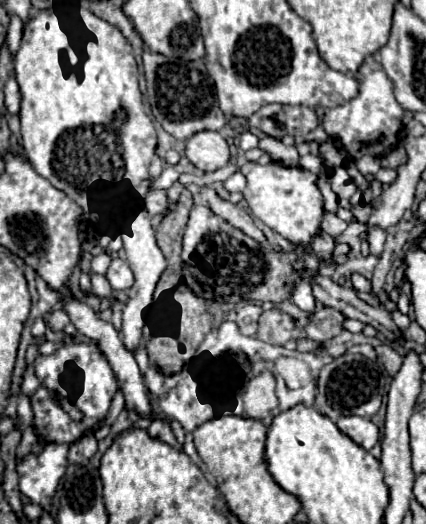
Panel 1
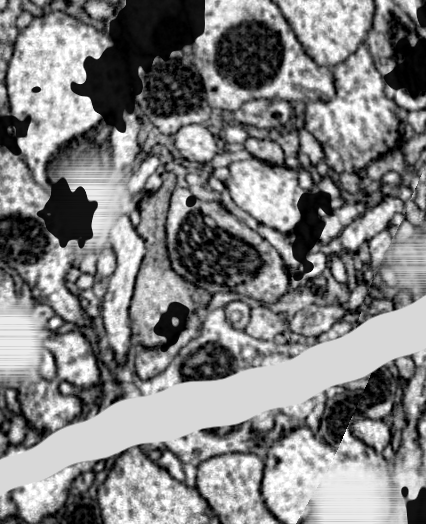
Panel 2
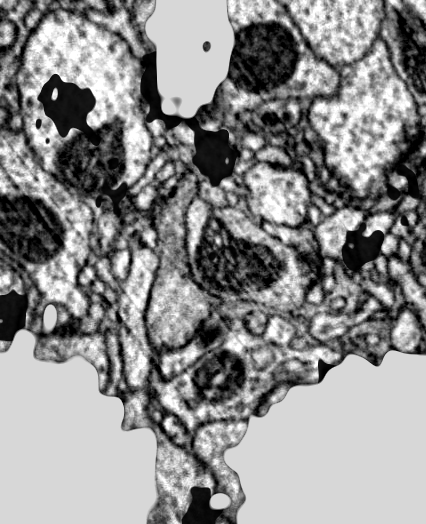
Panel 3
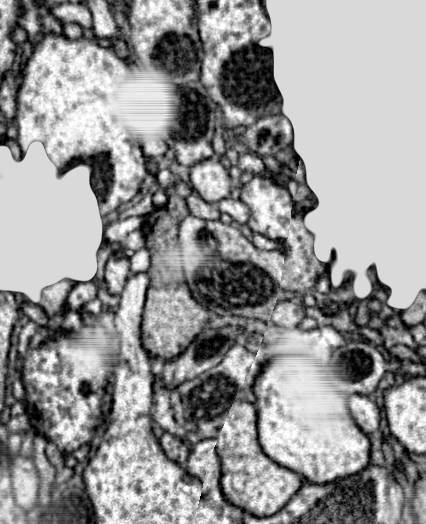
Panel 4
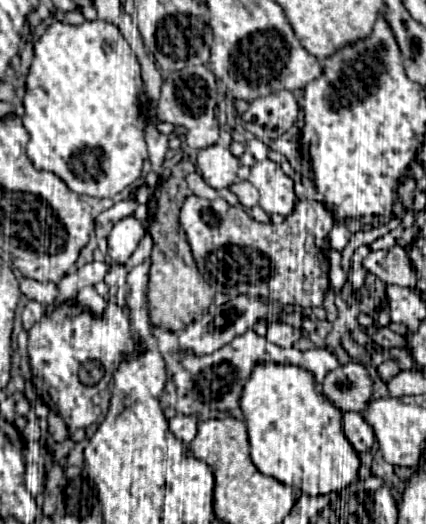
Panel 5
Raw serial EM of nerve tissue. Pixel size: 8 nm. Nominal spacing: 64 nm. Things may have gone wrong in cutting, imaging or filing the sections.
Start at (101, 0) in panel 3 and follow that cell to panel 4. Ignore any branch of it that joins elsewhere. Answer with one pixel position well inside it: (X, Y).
(79, 14)

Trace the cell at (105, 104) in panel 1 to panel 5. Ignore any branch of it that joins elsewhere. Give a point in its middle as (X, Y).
(85, 105)

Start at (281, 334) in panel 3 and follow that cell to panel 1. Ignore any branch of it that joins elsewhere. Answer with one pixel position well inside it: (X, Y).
(276, 327)

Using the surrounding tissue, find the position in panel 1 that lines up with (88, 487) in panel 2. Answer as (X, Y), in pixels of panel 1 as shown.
(87, 457)

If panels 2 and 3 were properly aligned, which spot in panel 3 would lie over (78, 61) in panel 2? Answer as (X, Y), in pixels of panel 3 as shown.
(88, 57)

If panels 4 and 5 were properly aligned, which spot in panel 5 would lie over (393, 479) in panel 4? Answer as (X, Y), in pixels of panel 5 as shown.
(388, 498)

